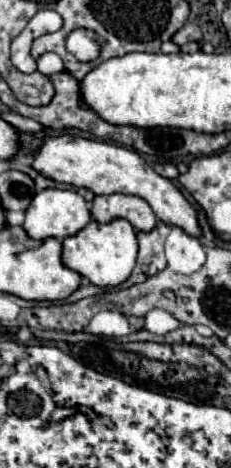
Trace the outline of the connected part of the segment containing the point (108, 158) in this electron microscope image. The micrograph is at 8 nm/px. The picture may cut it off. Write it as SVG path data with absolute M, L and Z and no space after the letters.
M72 134L48 136L42 140L40 150L34 154L32 168L44 178L72 184L78 188L90 188L94 194L136 194L150 204L150 208L162 222L176 224L190 236L200 236L196 210L188 204L184 194L168 178L156 174L142 156L138 156L126 146L102 140L88 140Z

